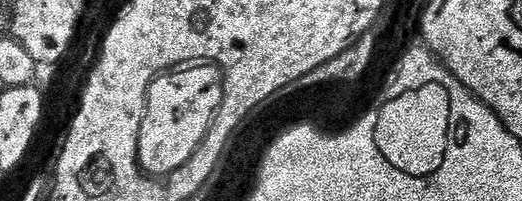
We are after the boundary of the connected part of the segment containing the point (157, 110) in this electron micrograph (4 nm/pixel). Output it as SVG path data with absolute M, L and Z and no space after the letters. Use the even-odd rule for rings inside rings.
M211 62L190 63L158 74L149 87L149 95L146 97L146 111L142 117L140 135L137 139L138 164L143 173L154 179L162 179L182 167L195 154L200 143L206 138L207 131L210 129L222 101L221 69Z

